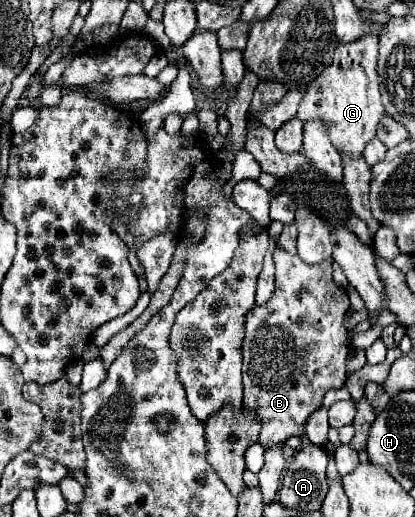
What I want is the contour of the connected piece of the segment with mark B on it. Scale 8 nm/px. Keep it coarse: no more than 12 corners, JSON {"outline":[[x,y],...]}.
{"outline":[[277,240],[247,314],[245,406],[267,448],[347,378],[347,292]]}

